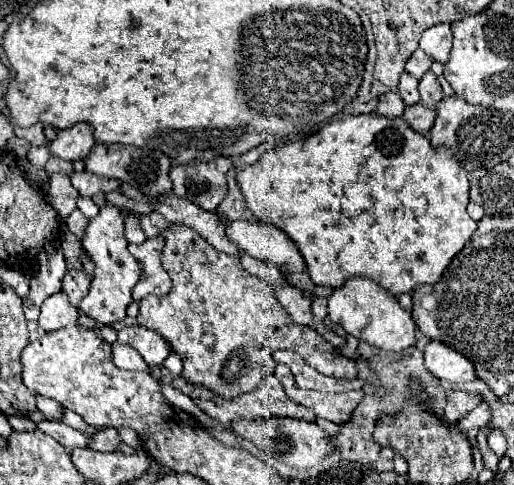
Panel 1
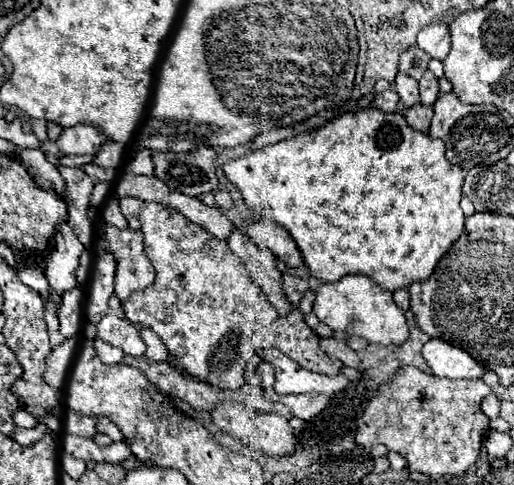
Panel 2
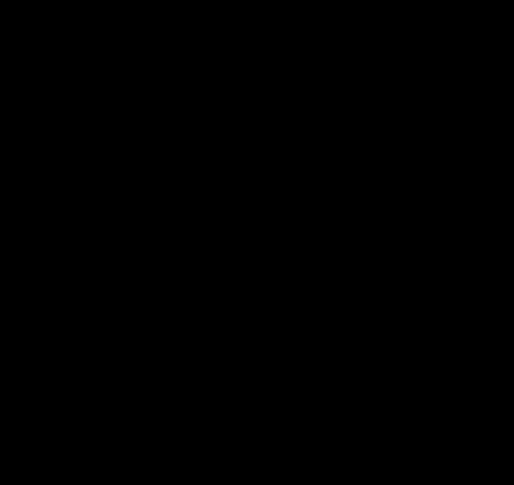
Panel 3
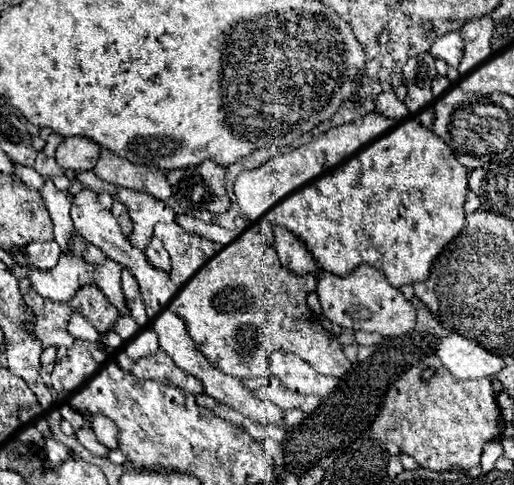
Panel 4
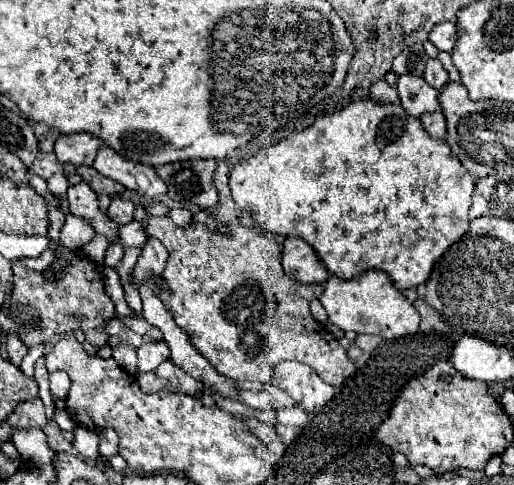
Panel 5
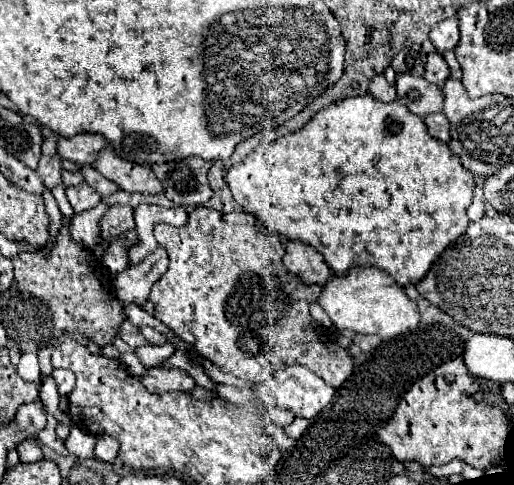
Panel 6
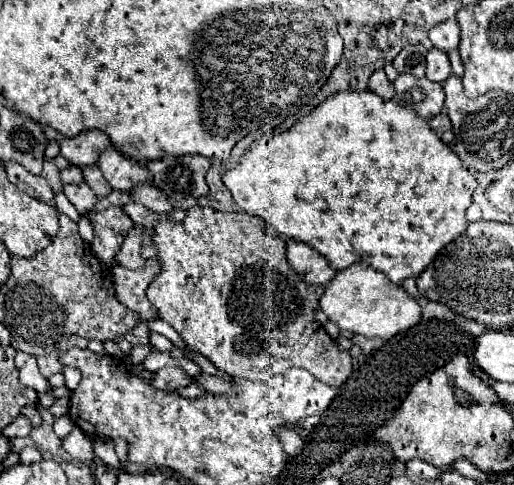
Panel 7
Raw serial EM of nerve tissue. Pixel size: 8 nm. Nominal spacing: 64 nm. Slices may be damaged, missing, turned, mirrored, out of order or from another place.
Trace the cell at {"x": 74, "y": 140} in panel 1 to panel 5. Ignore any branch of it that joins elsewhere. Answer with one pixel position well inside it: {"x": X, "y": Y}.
{"x": 80, "y": 149}

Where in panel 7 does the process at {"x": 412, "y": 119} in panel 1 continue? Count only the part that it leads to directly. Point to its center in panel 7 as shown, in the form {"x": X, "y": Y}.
{"x": 441, "y": 124}

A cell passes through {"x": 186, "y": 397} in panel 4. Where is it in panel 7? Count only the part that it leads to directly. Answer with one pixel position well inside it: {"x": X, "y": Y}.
{"x": 230, "y": 445}

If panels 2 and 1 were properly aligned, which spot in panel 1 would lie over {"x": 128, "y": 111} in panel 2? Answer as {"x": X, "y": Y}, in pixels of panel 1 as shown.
{"x": 113, "y": 111}

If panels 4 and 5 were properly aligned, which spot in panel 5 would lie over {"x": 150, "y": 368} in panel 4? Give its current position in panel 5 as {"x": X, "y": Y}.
{"x": 156, "y": 377}

